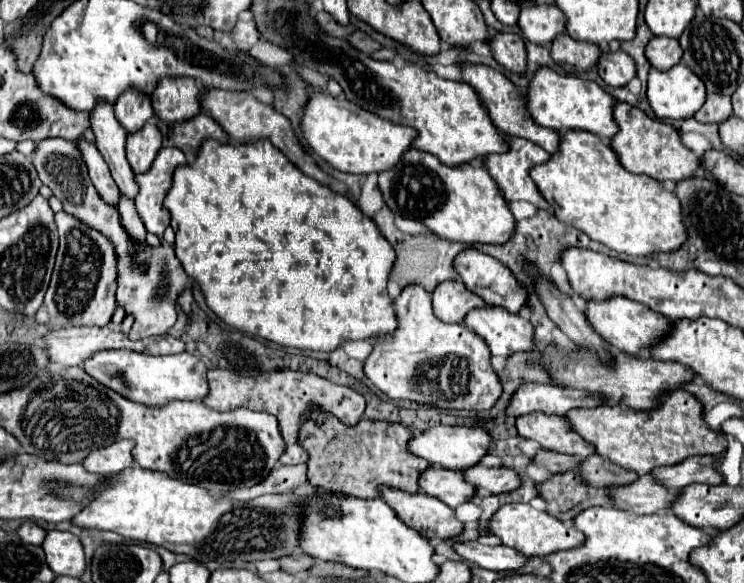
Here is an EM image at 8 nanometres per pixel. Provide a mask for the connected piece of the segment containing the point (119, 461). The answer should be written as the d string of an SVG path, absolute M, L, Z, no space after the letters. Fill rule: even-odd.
M120 440L106 448L92 450L92 454L88 454L88 458L82 464L88 472L94 472L94 474L104 474L104 476L118 474L124 468L132 466L134 462L132 448L134 448L132 440Z

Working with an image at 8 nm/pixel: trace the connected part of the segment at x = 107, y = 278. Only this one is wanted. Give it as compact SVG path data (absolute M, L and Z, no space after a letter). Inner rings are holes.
M64 210L56 214L60 248L54 274L44 302L36 312L36 322L46 326L106 326L116 308L118 288L118 252L114 244L98 230L82 224Z

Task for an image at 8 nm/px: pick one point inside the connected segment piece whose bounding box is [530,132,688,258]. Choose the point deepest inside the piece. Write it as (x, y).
(587, 187)

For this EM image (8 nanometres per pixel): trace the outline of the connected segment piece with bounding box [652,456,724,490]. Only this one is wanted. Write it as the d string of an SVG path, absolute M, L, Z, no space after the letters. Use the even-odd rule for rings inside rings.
M692 456L680 466L664 466L664 470L652 470L664 486L682 490L684 486L704 482L704 484L722 484L722 474L714 468L714 456Z

